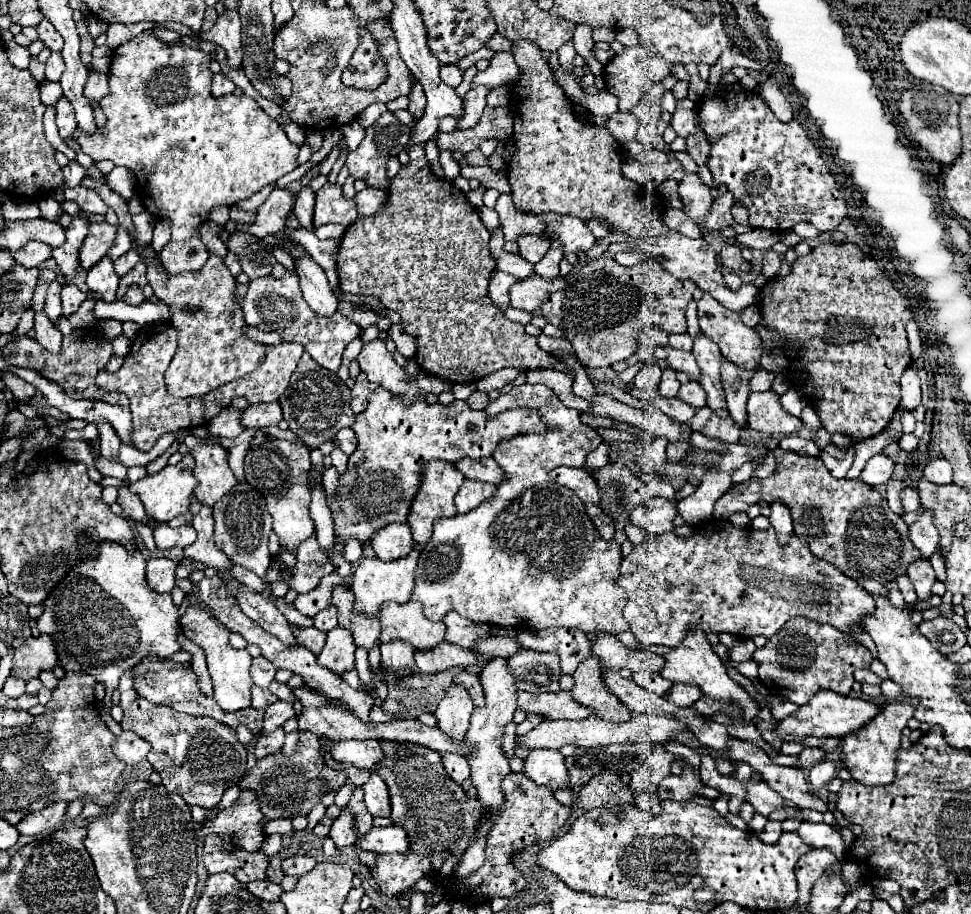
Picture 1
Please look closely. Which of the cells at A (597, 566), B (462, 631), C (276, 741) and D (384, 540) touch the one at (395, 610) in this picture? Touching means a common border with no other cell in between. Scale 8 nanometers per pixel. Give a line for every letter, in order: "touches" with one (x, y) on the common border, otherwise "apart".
A: touches (423, 613)
B: touches (445, 630)
C: apart
D: apart

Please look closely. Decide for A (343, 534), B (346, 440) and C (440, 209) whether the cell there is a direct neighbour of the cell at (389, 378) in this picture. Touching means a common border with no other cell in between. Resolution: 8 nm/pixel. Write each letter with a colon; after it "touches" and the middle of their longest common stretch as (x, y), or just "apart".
A: touches (401, 394)
B: apart
C: touches (437, 376)

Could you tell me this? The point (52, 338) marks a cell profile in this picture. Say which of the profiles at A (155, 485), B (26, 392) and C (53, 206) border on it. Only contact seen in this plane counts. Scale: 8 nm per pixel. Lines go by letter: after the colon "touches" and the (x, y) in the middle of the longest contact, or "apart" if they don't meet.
A: apart
B: apart
C: apart

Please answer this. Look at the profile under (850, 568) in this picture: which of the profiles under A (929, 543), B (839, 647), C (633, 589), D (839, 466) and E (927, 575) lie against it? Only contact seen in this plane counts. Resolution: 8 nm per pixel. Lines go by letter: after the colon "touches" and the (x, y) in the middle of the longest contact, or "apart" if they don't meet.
A: touches (913, 543)
B: apart
C: touches (823, 559)
D: touches (829, 470)
E: touches (911, 563)

